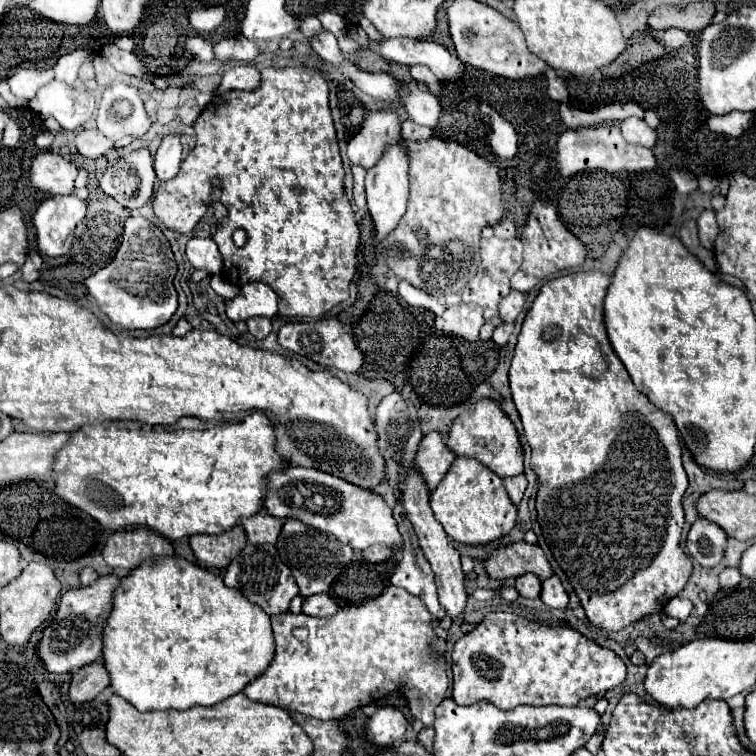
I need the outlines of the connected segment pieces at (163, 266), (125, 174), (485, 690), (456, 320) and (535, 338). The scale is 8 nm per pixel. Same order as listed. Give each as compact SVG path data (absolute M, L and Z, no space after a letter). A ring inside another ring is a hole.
M137 216L125 220L121 244L113 260L85 278L85 288L111 324L123 330L155 330L169 322L177 310L177 292L173 286L175 272L177 264L163 232Z
M139 148L113 160L99 180L99 186L125 208L137 210L153 196L155 178L151 152L147 148Z
M491 612L471 634L457 640L451 654L453 670L453 700L461 706L475 704L479 700L489 700L495 706L509 710L519 704L531 706L577 706L579 700L589 696L599 696L617 688L625 680L625 662L609 648L581 636L573 628L551 628L527 620L517 614Z
M459 304L449 306L443 314L443 330L453 336L461 336L463 340L475 342L479 338L479 328L485 324L483 308L477 304Z
M589 270L589 272L575 272L575 274L561 276L561 278L553 278L541 288L541 292L537 294L535 302L531 304L531 308L523 320L523 326L521 326L521 332L517 338L517 346L515 346L515 354L513 354L513 362L509 368L509 384L511 384L511 396L515 402L515 408L521 416L521 422L523 422L525 438L533 450L531 466L539 478L537 520L541 524L543 536L553 552L553 558L561 564L561 568L567 574L569 582L573 584L577 596L581 598L581 606L583 606L587 618L591 620L591 624L597 628L605 628L609 632L617 632L617 630L629 626L631 622L641 620L643 616L647 616L655 610L661 610L669 598L673 598L679 590L683 590L683 586L687 584L687 578L693 570L693 562L687 554L683 554L683 550L679 546L681 528L685 522L681 498L683 498L683 492L687 490L687 474L681 464L677 426L663 410L655 408L655 404L651 404L651 400L647 400L647 396L643 396L635 388L623 362L617 358L615 350L611 348L611 342L605 332L605 324L603 324L603 298L609 288L609 282L611 282L611 278L607 274L603 274L599 270Z

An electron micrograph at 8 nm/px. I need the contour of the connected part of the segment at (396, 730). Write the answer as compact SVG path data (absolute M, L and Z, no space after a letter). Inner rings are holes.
M393 706L379 708L367 722L367 738L377 746L391 746L403 738L407 730L407 718Z

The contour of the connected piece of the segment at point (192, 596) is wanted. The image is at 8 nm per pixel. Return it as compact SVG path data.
M177 554L145 560L121 576L121 584L113 592L113 610L103 630L103 662L111 676L111 686L115 694L123 696L139 712L213 706L241 692L247 682L259 676L269 666L273 652L269 616L239 590L227 588L221 576Z

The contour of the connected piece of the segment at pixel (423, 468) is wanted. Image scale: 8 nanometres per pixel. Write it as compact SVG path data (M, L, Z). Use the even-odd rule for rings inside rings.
M431 432L431 434L423 436L413 464L417 466L417 472L423 476L429 490L435 490L437 484L447 474L453 460L455 460L455 456L445 446L441 434Z

